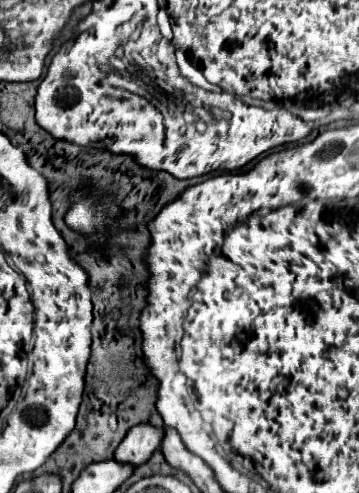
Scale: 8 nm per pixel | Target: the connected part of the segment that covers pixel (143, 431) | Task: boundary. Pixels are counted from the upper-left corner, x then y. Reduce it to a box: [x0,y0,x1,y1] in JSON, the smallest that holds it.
[114,424,164,466]

